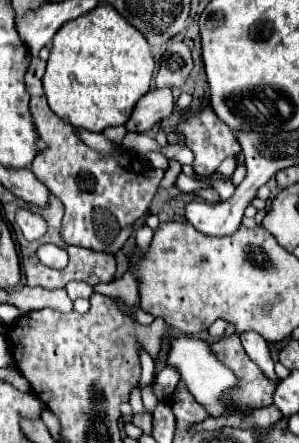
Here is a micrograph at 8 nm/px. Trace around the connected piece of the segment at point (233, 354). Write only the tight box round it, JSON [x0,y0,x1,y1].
[211,334,277,410]

